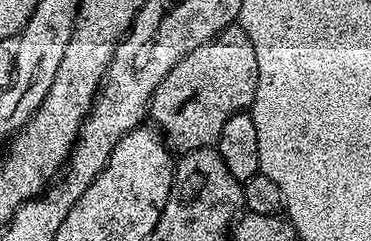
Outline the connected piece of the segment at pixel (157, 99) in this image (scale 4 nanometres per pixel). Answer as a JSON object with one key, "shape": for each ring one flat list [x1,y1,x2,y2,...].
{"shape":[[233,24,174,64,154,92,150,118,173,151,207,150,220,139,222,124,230,116,245,113,257,92,258,56,254,56,254,44,240,25]]}

